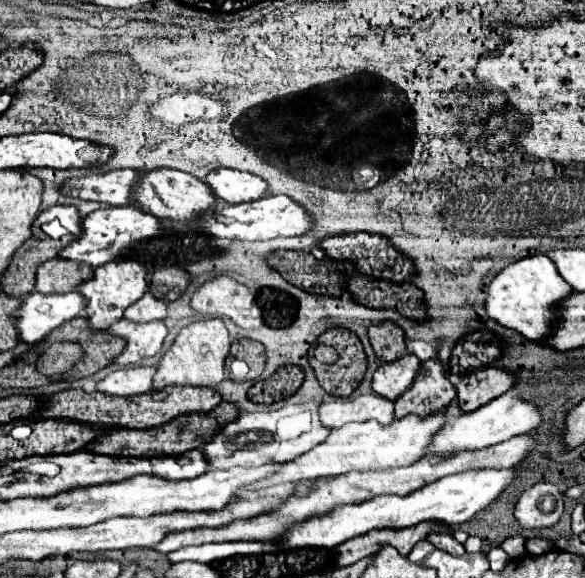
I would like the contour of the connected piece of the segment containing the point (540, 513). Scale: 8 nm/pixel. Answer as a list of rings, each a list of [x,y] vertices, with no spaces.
[[[539,482],[527,488],[515,504],[515,518],[523,528],[553,526],[559,522],[561,514],[563,494],[557,490],[555,484],[549,482]]]

